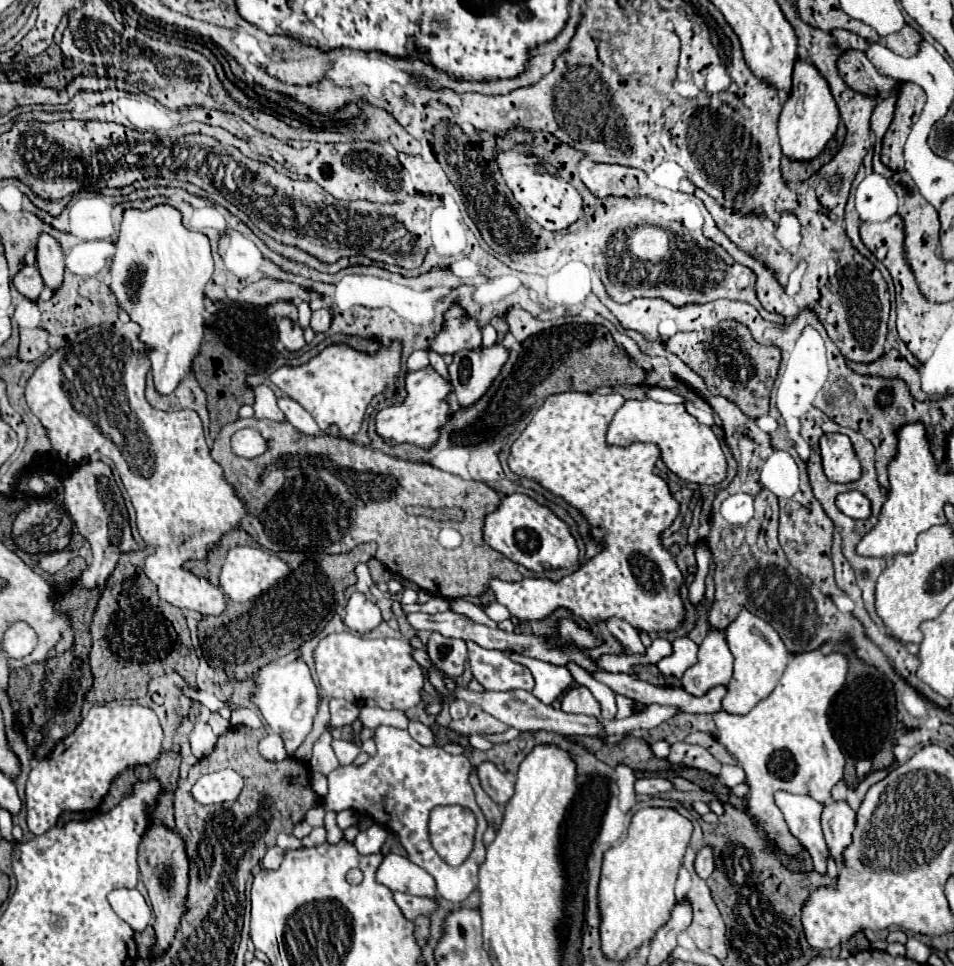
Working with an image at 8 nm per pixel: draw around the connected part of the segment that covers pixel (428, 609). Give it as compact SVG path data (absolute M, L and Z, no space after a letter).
M434 596L425 604L402 604L402 608L406 613L424 612L428 614L435 614L449 610L450 601L449 599L445 599L443 597Z

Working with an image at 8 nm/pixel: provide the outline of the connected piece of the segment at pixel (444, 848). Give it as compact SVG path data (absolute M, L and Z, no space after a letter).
M439 805L429 815L429 841L449 865L461 865L473 849L475 815L467 807Z

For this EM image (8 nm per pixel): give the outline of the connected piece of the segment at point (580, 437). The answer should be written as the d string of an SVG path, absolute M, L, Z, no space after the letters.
M565 391L565 393L551 395L551 397L547 397L545 403L535 411L533 419L529 421L529 425L525 427L525 431L519 435L519 439L517 439L517 441L513 443L513 447L511 447L511 455L509 455L509 467L511 467L511 471L517 473L517 475L521 475L521 477L539 481L539 483L541 483L545 489L549 489L551 493L563 497L565 501L569 501L569 503L575 505L577 509L583 509L583 513L585 513L587 519L589 519L589 525L591 525L591 535L593 535L597 541L603 543L601 553L597 553L593 559L589 559L585 565L581 565L575 573L565 575L565 577L559 579L559 581L551 581L551 579L547 579L547 577L525 577L525 579L521 579L519 583L509 583L509 581L501 581L501 579L491 579L491 581L489 581L489 587L491 587L493 595L495 595L495 601L501 603L501 605L505 605L505 607L509 609L509 613L515 615L515 617L519 617L521 621L541 621L541 619L547 619L557 607L565 607L565 609L569 609L575 617L581 617L581 619L585 619L587 623L609 621L611 617L619 617L619 619L631 623L633 629L637 629L639 633L643 633L643 631L645 631L645 633L659 633L659 631L677 631L677 629L683 625L683 621L687 619L687 611L685 611L683 601L681 601L681 595L679 595L679 587L683 585L683 575L681 575L681 571L679 571L679 567L677 567L673 555L667 553L667 551L663 549L663 545L659 543L659 533L668 528L677 517L677 513L679 513L679 503L671 497L667 483L653 473L655 461L659 459L659 449L657 449L657 445L653 445L653 443L633 443L631 447L625 447L625 449L621 449L621 447L609 447L609 445L605 443L607 425L609 425L613 413L623 405L623 401L625 401L625 399L623 399L619 393L601 395L601 393Z

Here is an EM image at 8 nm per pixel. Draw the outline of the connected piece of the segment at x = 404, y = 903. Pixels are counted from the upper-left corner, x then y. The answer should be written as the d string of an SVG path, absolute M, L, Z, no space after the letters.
M395 893L395 903L407 919L417 919L419 915L431 915L437 911L437 901L429 897L415 897L409 893Z

